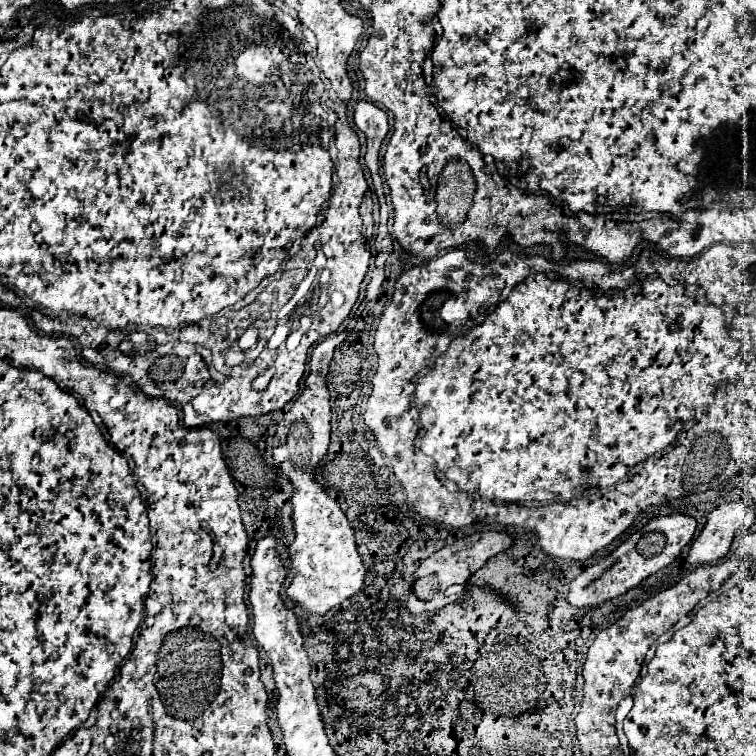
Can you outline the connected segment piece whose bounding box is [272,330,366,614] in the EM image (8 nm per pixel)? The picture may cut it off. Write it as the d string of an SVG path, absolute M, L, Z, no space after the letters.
M346 332L332 334L322 340L310 358L310 374L304 382L302 394L292 402L288 412L276 430L276 440L272 446L272 458L276 470L280 470L294 488L292 502L292 522L294 522L294 542L288 546L290 564L296 572L286 594L290 600L298 602L310 614L326 614L330 608L352 598L362 590L366 568L356 548L354 528L346 514L336 502L336 496L328 492L318 480L316 468L322 466L322 458L330 446L330 390L327 386L328 370L334 348L346 339Z

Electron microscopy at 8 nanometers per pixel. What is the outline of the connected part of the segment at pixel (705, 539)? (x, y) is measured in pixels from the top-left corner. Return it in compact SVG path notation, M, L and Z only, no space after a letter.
M742 500L728 502L718 506L710 512L708 522L700 536L692 542L688 562L690 564L714 564L722 560L730 544L734 540L734 534L738 530L748 530L754 524L754 510Z

